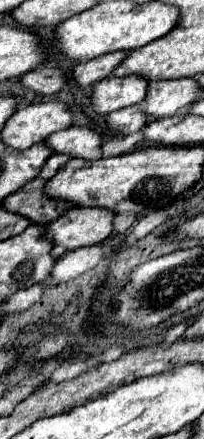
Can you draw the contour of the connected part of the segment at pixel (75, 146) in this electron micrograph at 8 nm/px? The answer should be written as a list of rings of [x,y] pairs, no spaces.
[[[68,127],[52,133],[44,141],[56,155],[66,153],[70,157],[80,157],[86,161],[100,159],[100,135],[84,127]]]

